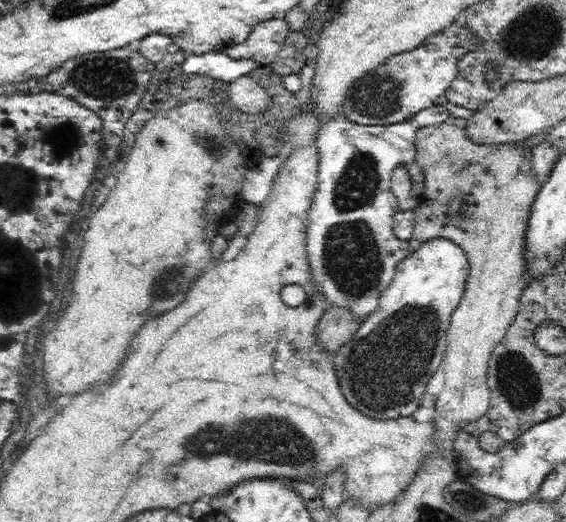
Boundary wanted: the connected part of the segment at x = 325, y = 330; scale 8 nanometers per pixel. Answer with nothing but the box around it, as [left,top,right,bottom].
[317,305,360,354]

